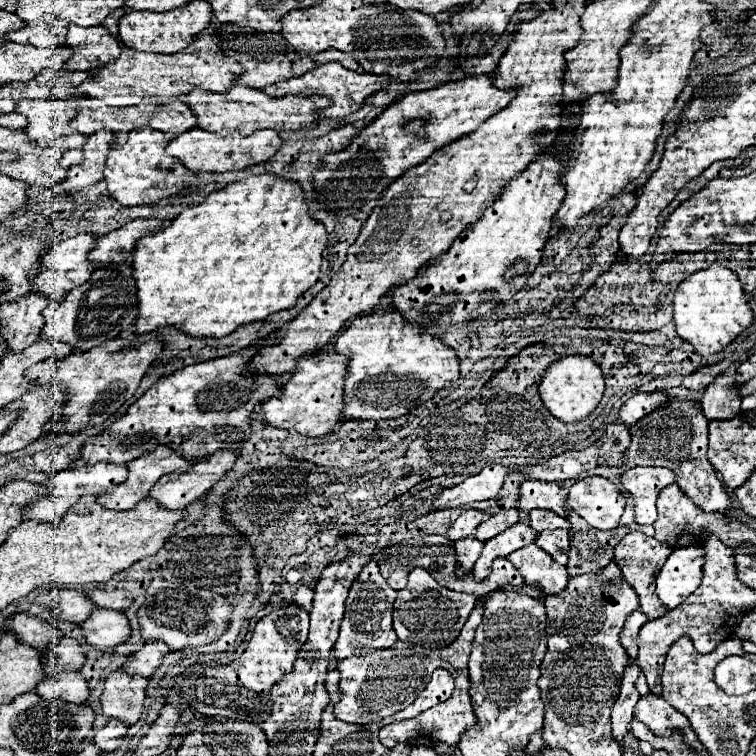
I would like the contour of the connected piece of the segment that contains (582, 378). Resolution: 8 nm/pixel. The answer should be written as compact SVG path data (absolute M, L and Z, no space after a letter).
M580 354L564 356L554 364L550 364L550 368L546 368L538 392L546 408L556 418L560 418L562 422L578 422L586 418L600 402L604 394L604 376L600 372L600 366L590 356L580 356Z

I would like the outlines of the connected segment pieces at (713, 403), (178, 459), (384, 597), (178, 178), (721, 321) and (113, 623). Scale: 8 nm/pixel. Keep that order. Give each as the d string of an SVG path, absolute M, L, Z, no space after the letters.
M754 348L744 352L722 374L718 374L712 380L712 384L708 384L704 388L704 396L702 396L700 404L702 404L702 412L708 420L728 420L728 418L734 418L740 412L742 396L740 396L740 388L734 380L734 370L752 352L754 352Z
M158 446L154 452L142 454L140 458L128 462L128 478L110 488L110 492L100 494L98 502L112 510L130 510L148 496L160 476L168 472L188 472L192 464L192 460L182 458L178 452Z
M368 562L362 572L356 576L348 600L346 600L346 612L344 620L340 624L340 636L334 644L334 656L336 660L360 654L360 652L372 652L378 648L390 648L398 638L392 630L392 604L396 600L396 590L386 584L382 578L378 564Z
M136 128L128 132L128 142L122 146L114 146L108 152L104 182L108 184L108 194L118 200L122 206L138 206L138 204L156 204L164 196L178 194L184 186L198 184L182 162L168 156L164 146L174 138L172 132L158 132L152 128Z
M712 264L706 270L698 270L690 274L686 280L682 280L676 288L672 306L678 336L690 342L700 356L720 352L754 320L754 314L744 298L738 276L732 270L716 264Z
M94 608L92 616L84 620L80 628L84 642L102 652L126 642L130 636L130 624L126 616L118 610L106 610L106 608Z

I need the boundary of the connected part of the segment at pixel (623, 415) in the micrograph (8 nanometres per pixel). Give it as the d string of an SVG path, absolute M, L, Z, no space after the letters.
M638 392L634 396L628 398L628 402L620 408L618 412L618 422L632 426L636 424L640 418L644 418L648 412L652 412L654 408L664 406L664 402L668 402L670 398L664 396L662 392Z

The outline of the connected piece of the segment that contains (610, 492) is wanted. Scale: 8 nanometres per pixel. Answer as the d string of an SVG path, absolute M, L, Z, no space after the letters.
M588 476L574 482L568 494L570 508L598 530L612 530L618 526L624 502L622 490L600 476Z

